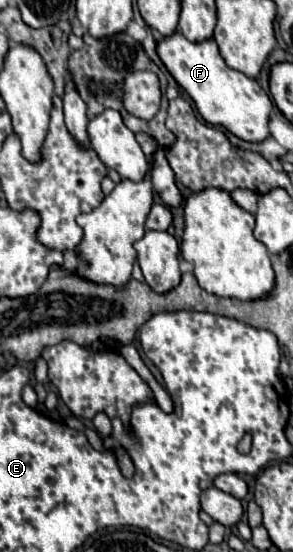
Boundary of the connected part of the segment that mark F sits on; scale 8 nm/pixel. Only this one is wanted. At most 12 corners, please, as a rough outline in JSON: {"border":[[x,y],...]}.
{"border":[[181,31],[157,55],[207,123],[269,137],[273,109],[255,79],[227,67],[213,39]]}

